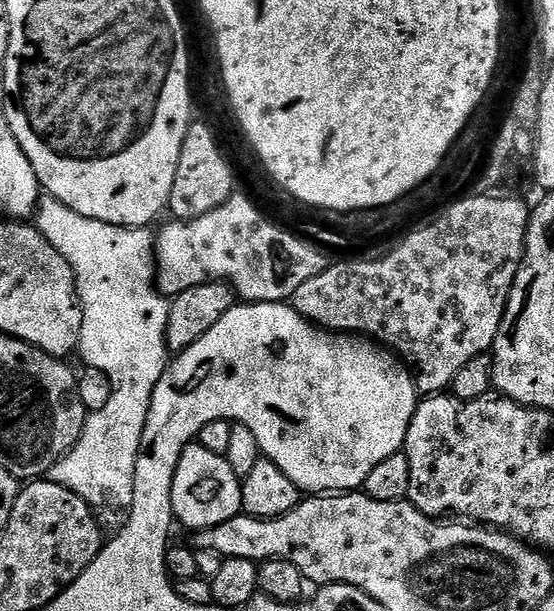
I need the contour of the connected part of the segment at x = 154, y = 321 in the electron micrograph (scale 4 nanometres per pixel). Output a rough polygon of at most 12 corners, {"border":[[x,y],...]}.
{"border":[[41,196],[37,231],[70,263],[78,346],[110,379],[49,473],[129,508],[170,301],[148,227]]}

